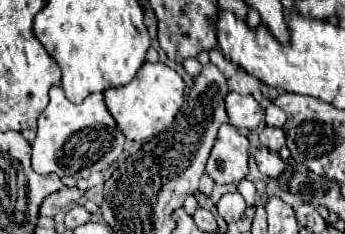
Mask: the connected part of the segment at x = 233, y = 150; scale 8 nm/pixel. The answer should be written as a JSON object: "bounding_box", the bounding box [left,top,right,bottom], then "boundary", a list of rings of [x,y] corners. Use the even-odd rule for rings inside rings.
{"bounding_box":[205,124,249,184],"boundary":[[[223,124],[205,172],[215,180],[215,184],[239,184],[249,172],[249,148],[249,140],[241,136],[235,126]]]}

